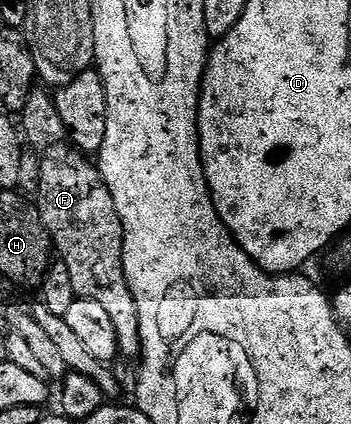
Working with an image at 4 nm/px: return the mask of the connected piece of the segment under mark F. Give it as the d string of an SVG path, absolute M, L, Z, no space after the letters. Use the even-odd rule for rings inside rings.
M71 154L48 159L40 167L40 222L48 231L59 262L64 263L70 273L70 285L74 285L76 296L97 302L98 305L102 305L102 309L106 309L110 322L114 324L114 333L118 333L120 355L135 360L140 353L138 305L124 276L124 230L114 209L114 197L110 197L104 178L100 175L99 166L83 154Z

